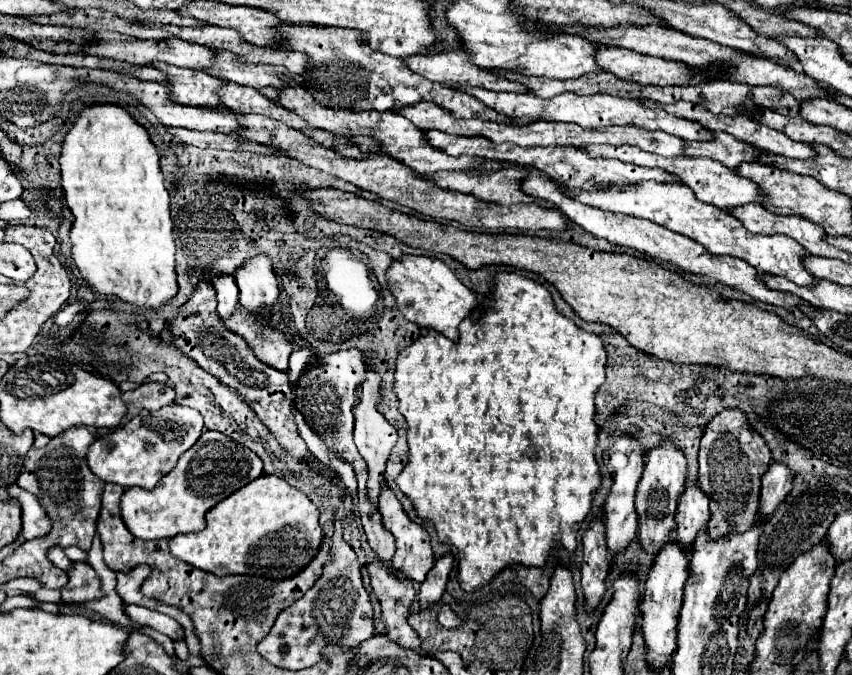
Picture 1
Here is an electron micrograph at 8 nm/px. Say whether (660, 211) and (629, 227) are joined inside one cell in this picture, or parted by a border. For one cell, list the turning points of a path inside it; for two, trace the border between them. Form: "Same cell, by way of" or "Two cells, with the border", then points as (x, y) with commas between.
Two cells, with the border (595, 208), (650, 220), (652, 223), (660, 224), (677, 234), (690, 238)

